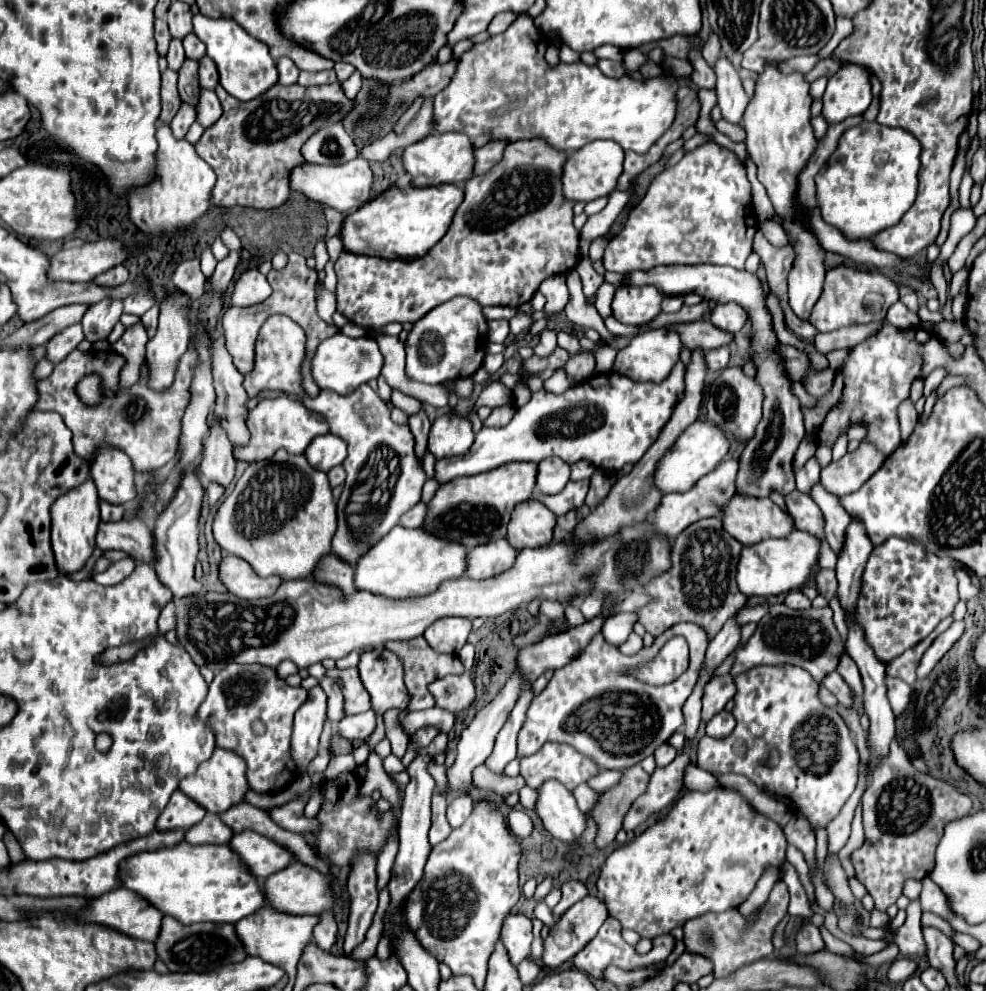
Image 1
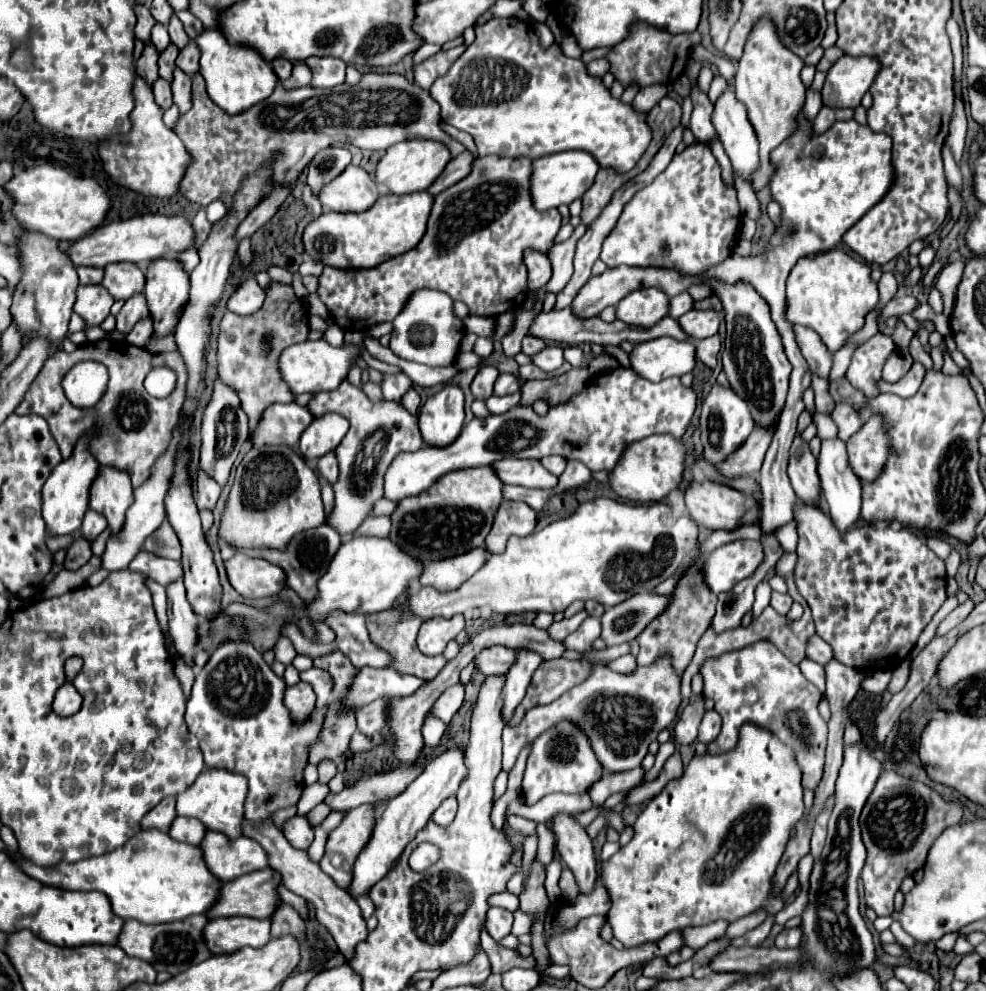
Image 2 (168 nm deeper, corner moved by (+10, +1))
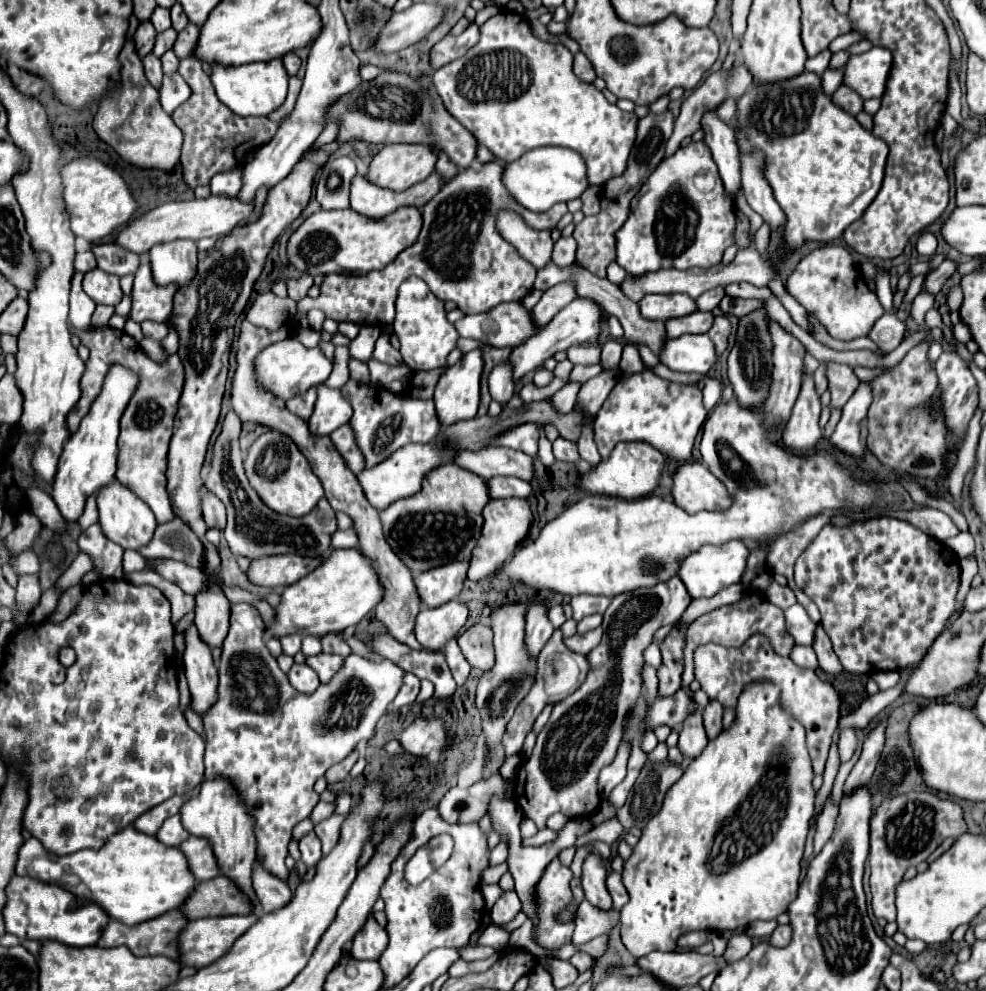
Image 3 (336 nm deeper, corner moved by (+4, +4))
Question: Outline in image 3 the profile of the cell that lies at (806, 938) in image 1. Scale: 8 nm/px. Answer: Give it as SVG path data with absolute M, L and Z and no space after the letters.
M778 925L778 927L772 931L768 943L770 943L772 947L786 947L786 945L790 943L790 939L792 939L792 927L790 927L790 925Z

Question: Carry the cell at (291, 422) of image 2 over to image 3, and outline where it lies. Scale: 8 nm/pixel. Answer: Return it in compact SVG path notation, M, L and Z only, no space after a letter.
M308 389L306 393L302 393L302 395L292 397L290 401L286 401L286 407L288 407L294 415L304 417L304 419L310 419L312 409L314 409L314 401L316 401L316 389Z

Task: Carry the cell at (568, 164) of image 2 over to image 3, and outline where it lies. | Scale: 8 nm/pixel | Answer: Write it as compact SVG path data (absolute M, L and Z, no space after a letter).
M538 147L530 149L518 161L504 163L502 183L506 183L510 197L514 197L514 201L518 201L524 209L548 211L554 203L578 199L586 191L586 163L576 151L564 147Z

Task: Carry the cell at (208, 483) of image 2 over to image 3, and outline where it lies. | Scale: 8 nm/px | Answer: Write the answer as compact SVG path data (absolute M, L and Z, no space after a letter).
M206 491L204 497L202 497L202 517L204 517L204 523L208 525L208 529L216 527L216 529L224 531L224 527L226 527L226 509L224 509L222 501L210 491Z

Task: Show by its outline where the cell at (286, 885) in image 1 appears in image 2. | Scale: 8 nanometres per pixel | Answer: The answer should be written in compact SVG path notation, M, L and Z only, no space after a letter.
M270 866L258 872L250 872L232 882L226 882L220 890L220 900L208 912L208 918L218 916L256 916L272 918L280 894L276 888L282 884L282 876Z

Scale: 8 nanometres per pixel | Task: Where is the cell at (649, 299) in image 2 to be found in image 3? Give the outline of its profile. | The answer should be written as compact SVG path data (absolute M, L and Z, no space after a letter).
M684 293L678 295L646 295L640 301L640 313L646 319L672 319L672 317L684 317L694 313L696 301L692 297L686 297Z

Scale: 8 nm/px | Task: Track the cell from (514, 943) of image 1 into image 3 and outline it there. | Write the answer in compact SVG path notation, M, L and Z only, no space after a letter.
M504 891L500 899L490 909L490 917L494 923L508 923L512 921L522 909L522 903L514 891Z

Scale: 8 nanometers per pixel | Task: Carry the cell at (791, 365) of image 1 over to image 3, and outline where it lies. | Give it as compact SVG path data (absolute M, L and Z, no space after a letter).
M946 257L946 259L942 261L942 265L926 277L926 287L928 287L928 291L936 295L936 293L942 289L942 285L954 275L956 269L958 269L958 263Z

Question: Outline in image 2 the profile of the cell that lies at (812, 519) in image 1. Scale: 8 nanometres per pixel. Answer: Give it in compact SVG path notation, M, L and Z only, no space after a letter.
M796 502L794 520L798 524L796 584L816 616L818 636L832 646L836 660L858 670L890 670L906 660L920 632L946 600L944 562L916 532L906 528L856 526L840 534L822 510L804 502Z

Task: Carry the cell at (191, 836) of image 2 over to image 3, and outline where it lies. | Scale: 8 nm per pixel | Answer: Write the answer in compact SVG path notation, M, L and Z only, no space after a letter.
M174 815L174 817L168 817L164 823L162 823L162 829L158 829L156 833L156 839L168 847L178 847L182 841L186 841L190 835L188 831L182 827L180 823L180 817Z

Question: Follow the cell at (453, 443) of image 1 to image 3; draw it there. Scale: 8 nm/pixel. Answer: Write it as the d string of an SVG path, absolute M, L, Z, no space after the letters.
M474 349L466 355L462 355L462 359L448 367L434 391L434 403L436 403L436 413L438 419L442 421L442 425L452 425L456 421L462 419L474 419L478 405L480 405L480 377L482 377L482 369L484 369L484 359L482 359L482 349Z

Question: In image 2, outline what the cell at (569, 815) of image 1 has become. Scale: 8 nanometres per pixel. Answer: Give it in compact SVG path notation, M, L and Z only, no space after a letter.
M558 812L550 818L552 834L556 838L556 852L566 862L566 866L574 872L580 892L592 892L598 872L592 840L586 834L584 826L576 822L572 814Z

